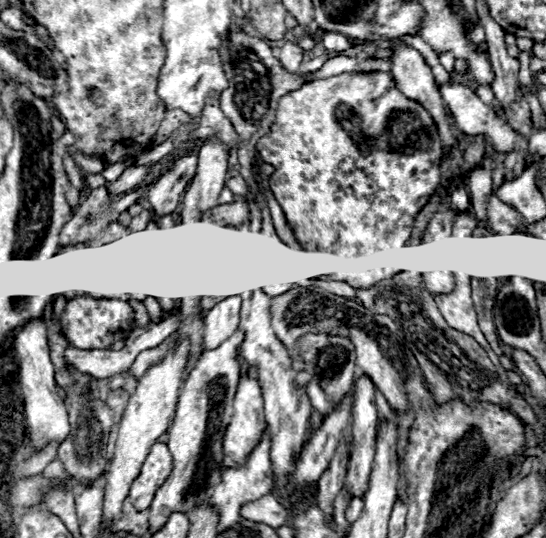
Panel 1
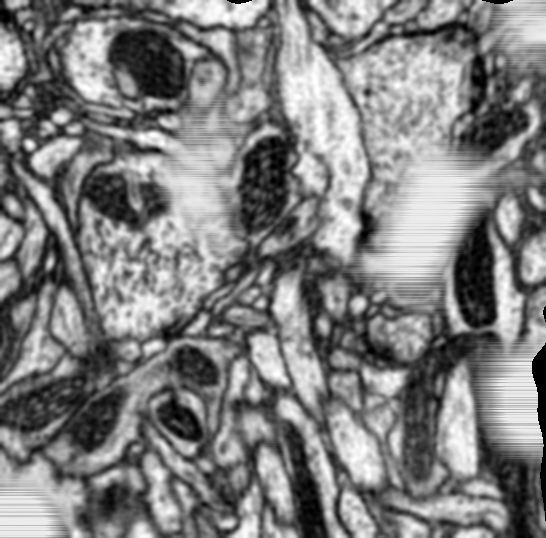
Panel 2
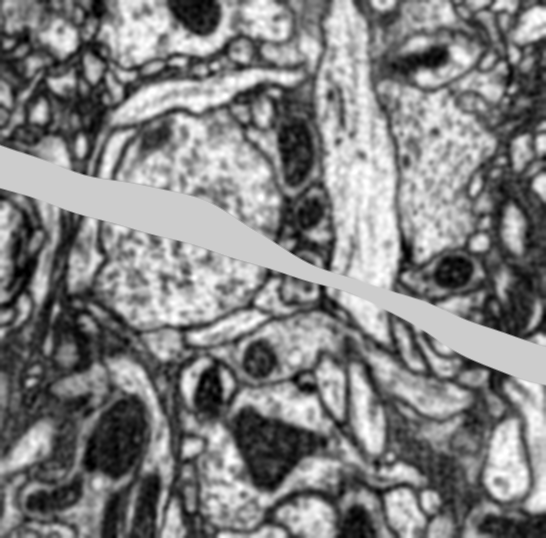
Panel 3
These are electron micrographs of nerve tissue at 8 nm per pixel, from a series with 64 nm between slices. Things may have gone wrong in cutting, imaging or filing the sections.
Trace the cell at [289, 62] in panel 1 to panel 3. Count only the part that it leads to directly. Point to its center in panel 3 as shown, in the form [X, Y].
[261, 103]

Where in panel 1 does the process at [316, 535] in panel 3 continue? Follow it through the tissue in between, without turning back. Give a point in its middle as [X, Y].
[246, 426]

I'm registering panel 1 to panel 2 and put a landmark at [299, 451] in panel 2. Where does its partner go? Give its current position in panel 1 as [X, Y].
[211, 405]

